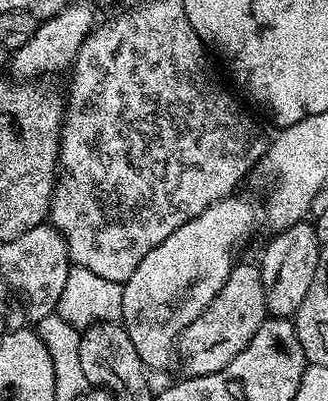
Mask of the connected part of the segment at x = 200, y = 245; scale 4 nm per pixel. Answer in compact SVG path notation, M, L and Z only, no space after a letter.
M230 195L222 201L216 201L199 215L190 217L187 223L183 223L183 227L179 227L179 231L171 231L171 235L167 235L159 247L143 255L143 263L139 263L139 267L135 267L135 271L131 271L131 275L123 282L122 315L119 321L125 326L146 370L165 369L172 361L174 364L178 337L213 302L215 295L219 295L223 283L227 283L235 264L233 249L239 248L248 239L253 220L257 217L252 203L245 197L237 196Z

